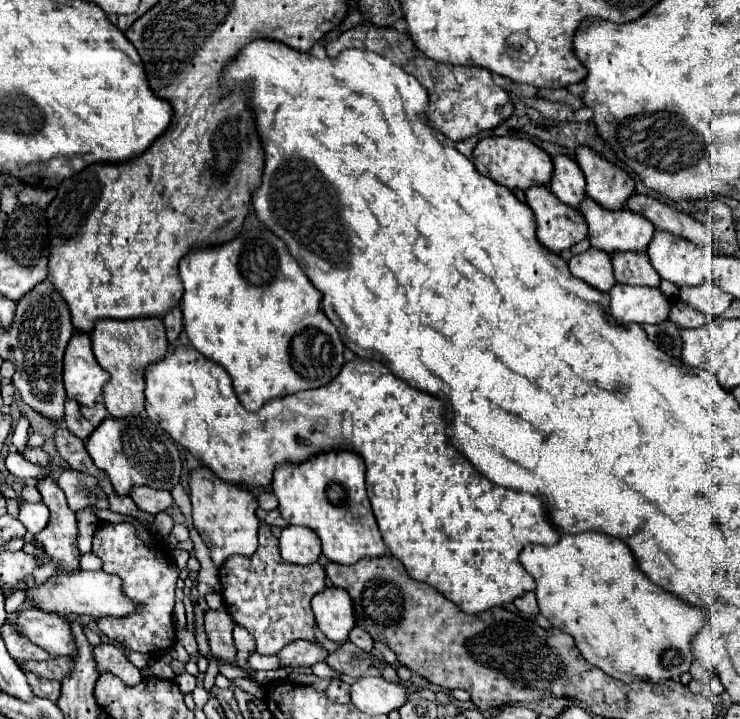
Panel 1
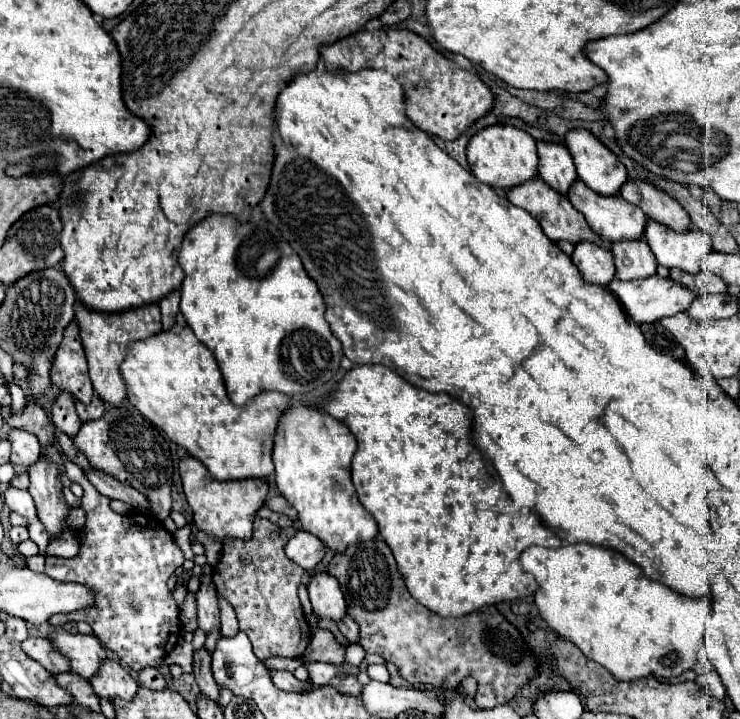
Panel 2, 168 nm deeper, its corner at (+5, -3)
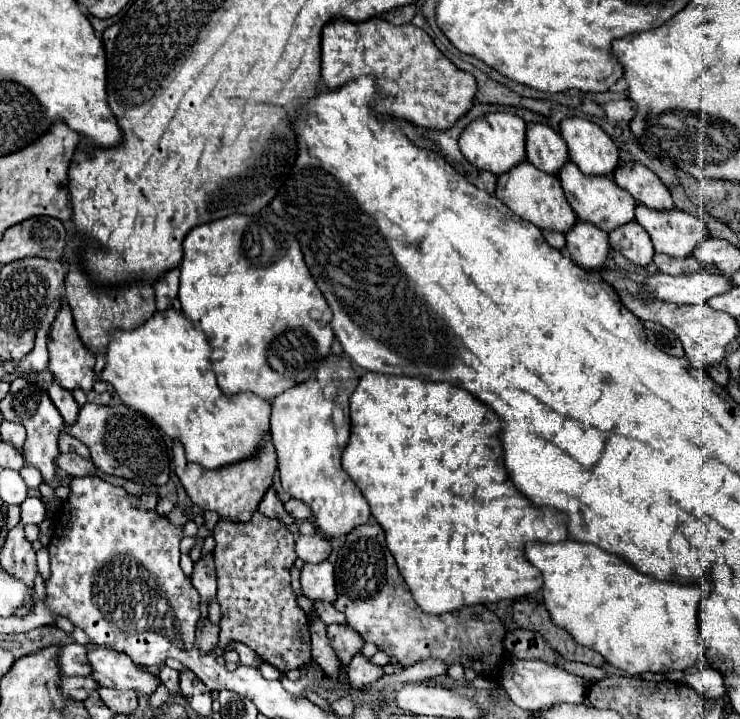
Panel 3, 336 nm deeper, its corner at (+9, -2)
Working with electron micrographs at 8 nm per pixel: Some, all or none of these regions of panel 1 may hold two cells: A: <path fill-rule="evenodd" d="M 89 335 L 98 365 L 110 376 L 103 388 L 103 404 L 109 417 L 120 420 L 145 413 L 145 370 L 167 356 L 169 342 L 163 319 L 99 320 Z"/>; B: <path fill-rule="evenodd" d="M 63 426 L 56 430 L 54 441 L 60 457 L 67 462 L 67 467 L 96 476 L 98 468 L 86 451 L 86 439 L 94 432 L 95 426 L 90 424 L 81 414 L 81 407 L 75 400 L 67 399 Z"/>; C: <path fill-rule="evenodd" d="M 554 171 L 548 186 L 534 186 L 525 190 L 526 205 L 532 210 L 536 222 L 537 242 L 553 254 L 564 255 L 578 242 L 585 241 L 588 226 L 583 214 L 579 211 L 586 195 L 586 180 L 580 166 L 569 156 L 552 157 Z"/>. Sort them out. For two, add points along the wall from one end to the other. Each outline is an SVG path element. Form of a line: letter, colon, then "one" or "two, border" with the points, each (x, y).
A: one
B: two, border (63, 426), (74, 433), (85, 440)
C: two, border (548, 186), (549, 190), (561, 201), (578, 211)

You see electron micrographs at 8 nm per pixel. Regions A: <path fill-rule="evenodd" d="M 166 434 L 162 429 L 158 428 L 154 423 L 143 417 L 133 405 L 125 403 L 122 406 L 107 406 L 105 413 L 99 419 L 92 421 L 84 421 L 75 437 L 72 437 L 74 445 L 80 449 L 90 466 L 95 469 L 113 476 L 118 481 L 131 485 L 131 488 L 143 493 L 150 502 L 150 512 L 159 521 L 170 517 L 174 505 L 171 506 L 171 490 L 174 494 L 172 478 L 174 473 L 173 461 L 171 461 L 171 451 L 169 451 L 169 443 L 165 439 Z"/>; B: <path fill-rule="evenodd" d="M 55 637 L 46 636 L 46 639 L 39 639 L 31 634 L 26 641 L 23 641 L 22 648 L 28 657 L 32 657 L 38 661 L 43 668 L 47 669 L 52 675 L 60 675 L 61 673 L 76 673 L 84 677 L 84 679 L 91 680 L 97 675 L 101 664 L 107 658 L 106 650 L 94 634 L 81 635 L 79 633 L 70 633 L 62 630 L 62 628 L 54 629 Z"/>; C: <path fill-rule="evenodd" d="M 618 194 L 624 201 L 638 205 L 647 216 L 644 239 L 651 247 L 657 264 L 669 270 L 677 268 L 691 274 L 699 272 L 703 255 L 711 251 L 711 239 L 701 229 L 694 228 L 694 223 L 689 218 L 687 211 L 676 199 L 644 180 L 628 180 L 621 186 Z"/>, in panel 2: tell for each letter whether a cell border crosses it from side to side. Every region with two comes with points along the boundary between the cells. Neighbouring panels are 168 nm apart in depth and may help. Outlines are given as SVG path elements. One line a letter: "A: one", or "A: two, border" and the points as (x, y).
A: one
B: two, border (50, 637), (49, 639), (52, 644), (68, 658), (72, 671)
C: two, border (648, 219), (657, 220), (675, 230), (693, 228)

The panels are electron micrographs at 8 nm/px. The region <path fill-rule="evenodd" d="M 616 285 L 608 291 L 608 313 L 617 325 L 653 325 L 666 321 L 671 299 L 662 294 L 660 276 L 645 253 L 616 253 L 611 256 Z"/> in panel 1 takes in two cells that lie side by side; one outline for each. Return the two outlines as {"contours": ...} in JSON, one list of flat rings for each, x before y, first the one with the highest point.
{"contours":[[[616,253,611,256,617,284,659,288,660,276,653,270,645,253]],[[617,284,608,291,608,313,617,325,653,325,666,321,671,299,660,288]]]}

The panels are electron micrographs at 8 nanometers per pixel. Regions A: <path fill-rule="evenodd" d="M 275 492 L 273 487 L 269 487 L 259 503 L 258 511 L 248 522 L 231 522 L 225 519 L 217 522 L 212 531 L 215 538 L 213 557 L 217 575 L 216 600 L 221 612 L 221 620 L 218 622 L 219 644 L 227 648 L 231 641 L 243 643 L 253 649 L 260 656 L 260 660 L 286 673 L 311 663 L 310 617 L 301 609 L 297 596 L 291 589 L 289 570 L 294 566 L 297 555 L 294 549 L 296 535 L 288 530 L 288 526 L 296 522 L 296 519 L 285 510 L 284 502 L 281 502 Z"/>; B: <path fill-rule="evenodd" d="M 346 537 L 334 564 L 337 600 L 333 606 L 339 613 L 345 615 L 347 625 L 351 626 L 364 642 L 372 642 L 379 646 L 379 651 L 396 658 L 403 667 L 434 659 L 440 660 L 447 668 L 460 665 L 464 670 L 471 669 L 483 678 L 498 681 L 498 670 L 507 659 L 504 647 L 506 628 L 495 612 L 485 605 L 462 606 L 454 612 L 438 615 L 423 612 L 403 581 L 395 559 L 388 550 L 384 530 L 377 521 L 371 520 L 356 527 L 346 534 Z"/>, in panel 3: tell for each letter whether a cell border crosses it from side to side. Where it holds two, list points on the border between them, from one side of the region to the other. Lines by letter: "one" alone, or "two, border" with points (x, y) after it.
A: two, border (257, 511), (268, 517), (278, 519), (287, 527)
B: one

